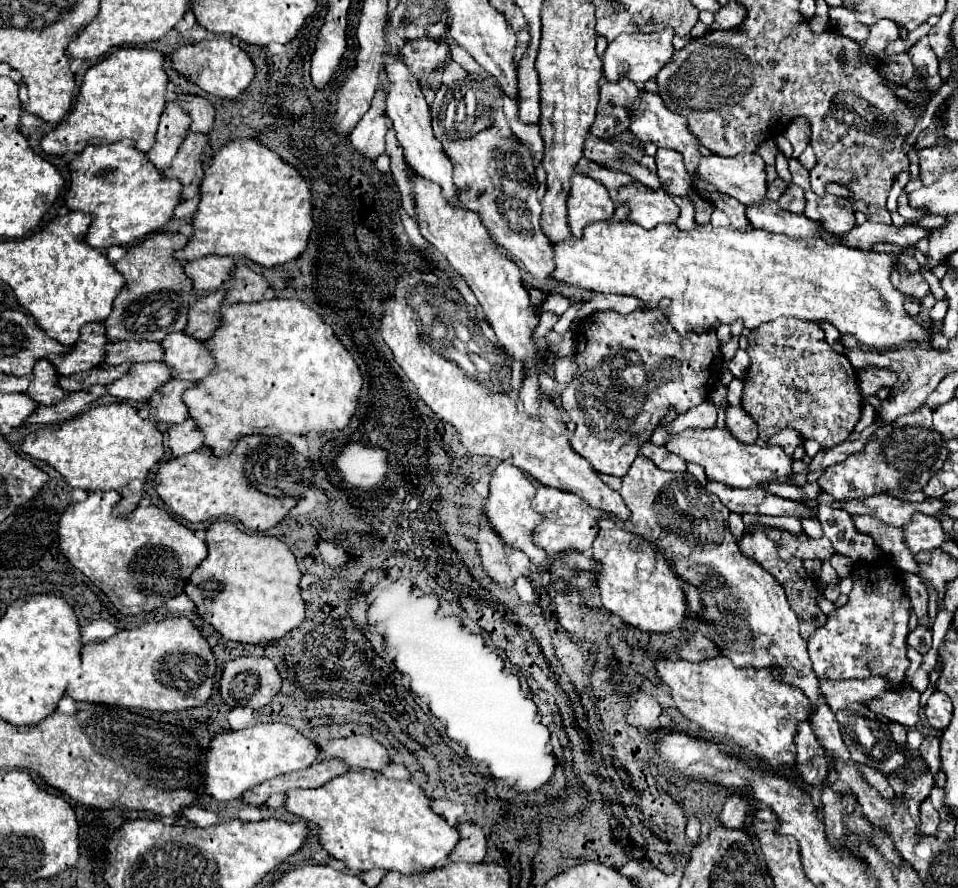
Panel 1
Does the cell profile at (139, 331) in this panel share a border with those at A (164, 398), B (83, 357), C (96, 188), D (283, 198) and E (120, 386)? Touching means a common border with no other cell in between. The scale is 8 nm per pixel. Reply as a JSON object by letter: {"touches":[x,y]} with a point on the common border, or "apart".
{"A":"apart","B":{"touches":[106,332]},"C":{"touches":[144,238]},"D":{"touches":[181,249]},"E":"apart"}

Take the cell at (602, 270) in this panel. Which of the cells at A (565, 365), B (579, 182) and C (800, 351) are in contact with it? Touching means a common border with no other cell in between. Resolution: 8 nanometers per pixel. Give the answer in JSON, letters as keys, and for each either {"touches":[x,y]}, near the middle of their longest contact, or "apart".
{"A":"apart","B":{"touches":[591,223]},"C":{"touches":[799,319]}}

